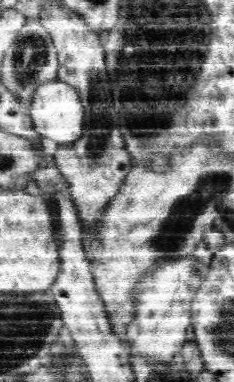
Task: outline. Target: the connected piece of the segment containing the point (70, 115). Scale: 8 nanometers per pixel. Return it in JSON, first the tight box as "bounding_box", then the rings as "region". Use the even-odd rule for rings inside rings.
{"bounding_box":[28,80,86,145],"region":[[[57,80],[39,85],[28,114],[35,132],[45,138],[51,138],[58,145],[73,144],[81,138],[85,130],[86,113],[81,96],[76,88],[63,81]]]}

